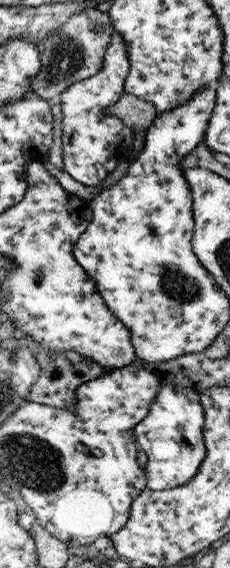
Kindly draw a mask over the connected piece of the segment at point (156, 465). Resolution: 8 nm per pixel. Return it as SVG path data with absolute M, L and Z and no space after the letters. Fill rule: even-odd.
M163 384L150 405L149 416L134 428L137 445L148 456L145 467L148 489L168 490L190 483L201 471L206 448L203 440L205 413L195 390L175 384Z

